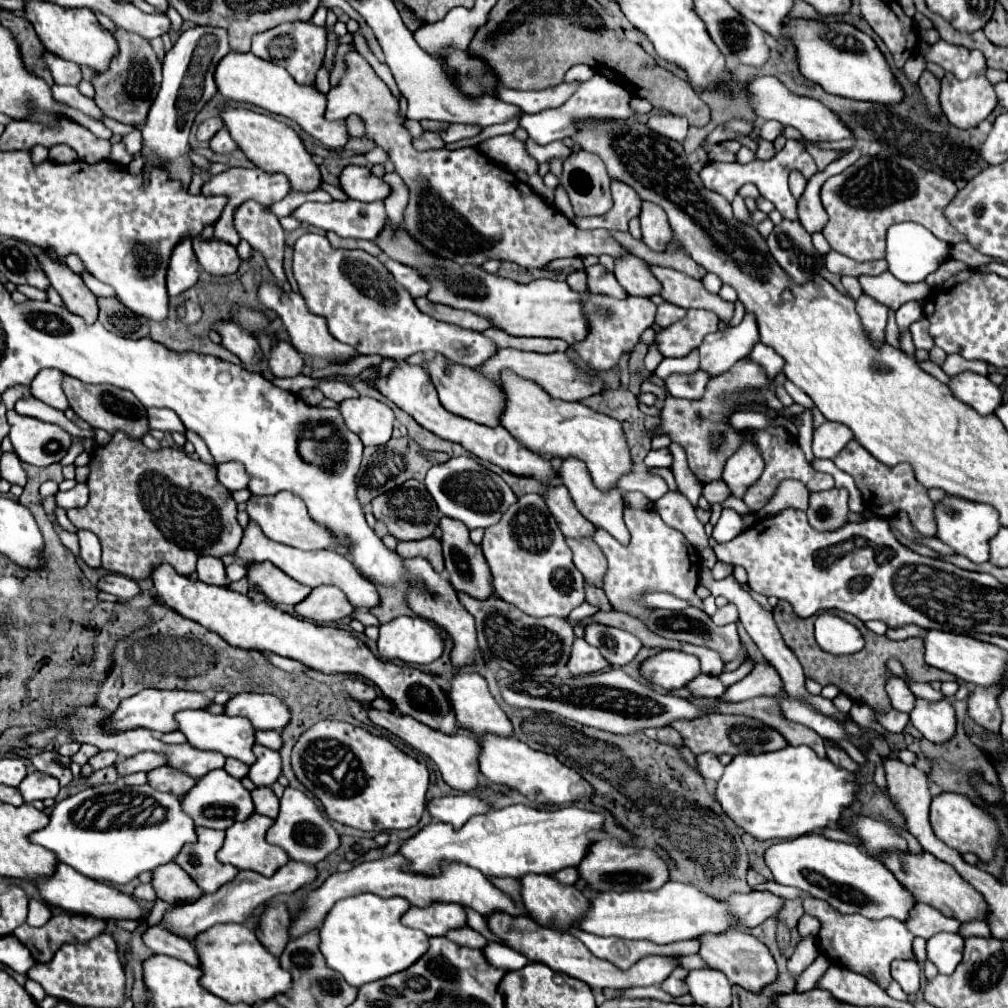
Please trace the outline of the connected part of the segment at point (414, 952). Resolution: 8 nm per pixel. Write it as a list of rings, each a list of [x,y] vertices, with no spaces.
[[[358,895],[340,899],[320,929],[320,951],[328,967],[338,971],[354,987],[408,969],[408,965],[420,959],[428,949],[428,937],[422,931],[400,923],[408,907],[410,905],[400,897],[380,899],[376,895]]]

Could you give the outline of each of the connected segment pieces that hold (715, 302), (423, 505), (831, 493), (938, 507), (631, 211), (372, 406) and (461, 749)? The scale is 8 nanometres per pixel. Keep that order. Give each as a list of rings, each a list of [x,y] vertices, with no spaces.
[[[650,267],[654,277],[662,283],[662,297],[684,309],[708,309],[718,315],[724,325],[730,325],[734,315],[734,305],[730,301],[720,299],[718,295],[708,293],[698,279],[692,279],[680,271],[666,267]]]
[[[408,479],[404,485],[374,497],[372,511],[374,511],[374,517],[388,527],[388,533],[400,541],[426,539],[434,533],[434,529],[438,527],[438,521],[440,521],[440,511],[436,507],[432,495],[428,495],[428,489],[424,487],[424,483],[420,483],[416,479]]]
[[[828,489],[810,493],[808,505],[808,523],[816,531],[834,531],[848,523],[848,491],[846,489]]]
[[[944,495],[942,501],[934,503],[934,517],[938,523],[936,537],[942,543],[950,545],[958,555],[964,555],[974,563],[988,561],[988,539],[1000,529],[998,511],[994,511],[986,503],[974,503],[956,495]]]
[[[612,181],[612,199],[614,205],[608,213],[600,217],[574,217],[572,223],[580,229],[616,229],[626,231],[628,221],[640,215],[640,195],[626,183]]]
[[[356,397],[340,403],[340,413],[350,431],[354,431],[364,445],[384,445],[392,437],[394,411],[372,397]]]
[[[368,709],[368,717],[372,719],[372,723],[388,729],[390,733],[394,733],[396,737],[404,739],[406,743],[410,743],[414,749],[418,749],[420,753],[428,755],[440,769],[442,773],[442,779],[456,791],[462,791],[462,793],[470,793],[470,791],[476,791],[480,789],[480,771],[478,771],[478,759],[480,759],[480,753],[482,753],[482,747],[480,743],[470,737],[470,735],[444,735],[440,731],[434,731],[430,729],[428,725],[416,721],[414,717],[404,717],[404,715],[394,715],[394,713],[388,713],[388,711],[374,711],[374,709]]]

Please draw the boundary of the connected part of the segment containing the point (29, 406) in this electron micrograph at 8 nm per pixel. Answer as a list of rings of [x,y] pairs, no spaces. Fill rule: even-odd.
[[[28,397],[28,399],[20,399],[16,402],[14,409],[21,415],[30,415],[30,417],[38,417],[42,421],[50,421],[56,423],[58,427],[62,427],[64,431],[68,431],[72,437],[80,435],[82,429],[78,429],[72,421],[68,421],[60,411],[54,411],[52,407],[48,407],[42,401],[36,401],[36,397]]]

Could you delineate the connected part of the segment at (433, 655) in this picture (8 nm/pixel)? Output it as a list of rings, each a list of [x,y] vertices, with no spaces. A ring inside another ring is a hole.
[[[396,617],[380,625],[378,653],[412,665],[432,663],[442,655],[444,643],[436,627],[420,617]]]

